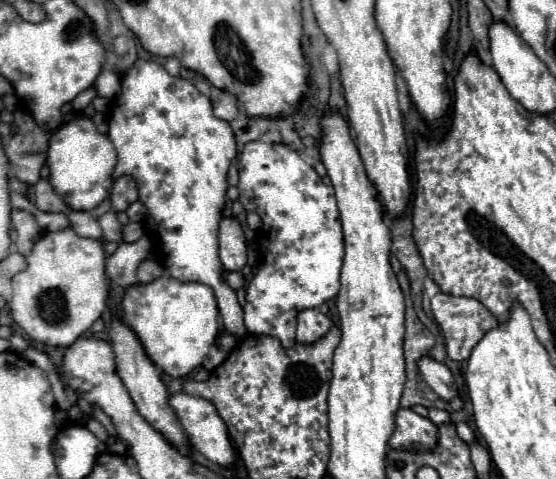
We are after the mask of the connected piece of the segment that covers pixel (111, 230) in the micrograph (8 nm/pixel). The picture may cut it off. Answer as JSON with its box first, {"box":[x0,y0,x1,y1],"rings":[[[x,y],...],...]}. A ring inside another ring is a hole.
{"box":[98,212,122,242],"rings":[[[106,212],[104,216],[98,218],[98,222],[102,226],[106,242],[122,242],[122,224],[118,222],[114,212]]]}

